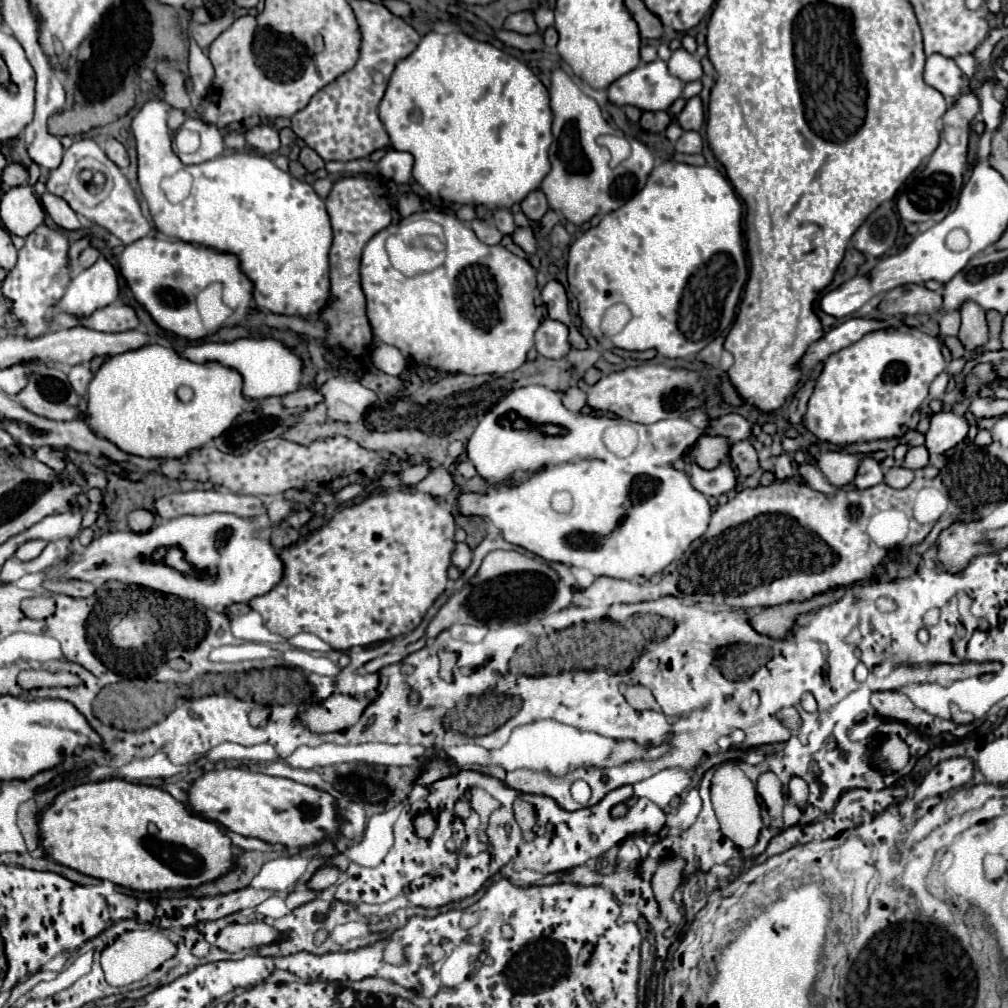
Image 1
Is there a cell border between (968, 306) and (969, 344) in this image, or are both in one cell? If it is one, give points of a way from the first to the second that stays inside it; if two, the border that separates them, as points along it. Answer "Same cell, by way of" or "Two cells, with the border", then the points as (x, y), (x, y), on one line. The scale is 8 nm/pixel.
Same cell, by way of (969, 325)

